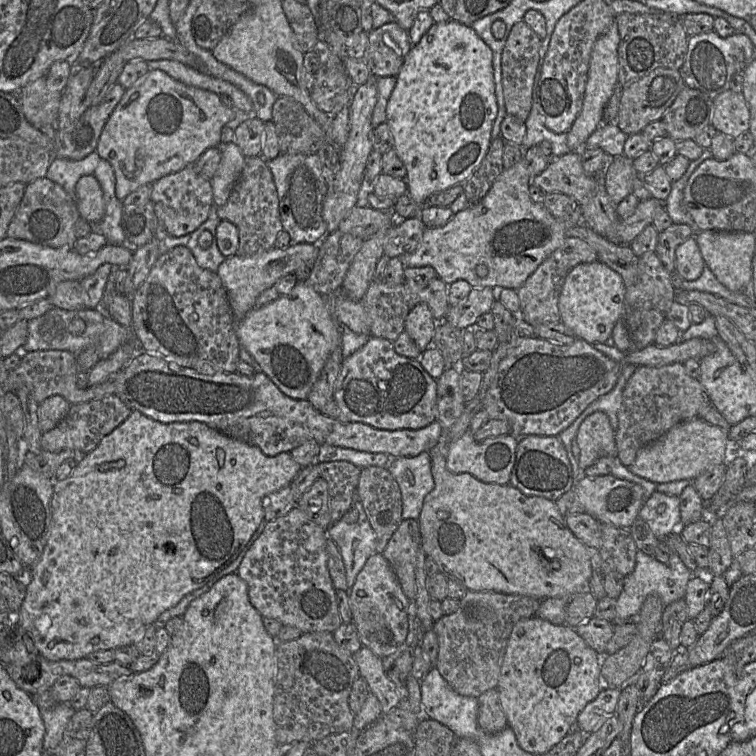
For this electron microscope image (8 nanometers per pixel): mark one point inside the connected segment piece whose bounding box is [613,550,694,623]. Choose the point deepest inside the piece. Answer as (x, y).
(668, 581)

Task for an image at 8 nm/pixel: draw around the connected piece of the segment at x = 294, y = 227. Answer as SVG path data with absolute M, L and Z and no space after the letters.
M280 153L267 161L279 198L279 212L283 230L289 233L292 243L319 244L327 232L322 216L323 201L328 192L326 180L320 169L317 153L289 154Z

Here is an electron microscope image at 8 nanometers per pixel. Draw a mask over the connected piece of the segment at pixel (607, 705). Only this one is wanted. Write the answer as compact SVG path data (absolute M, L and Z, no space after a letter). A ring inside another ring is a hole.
M603 687L597 697L578 714L575 728L585 734L597 729L605 719L616 714L620 694L621 688Z

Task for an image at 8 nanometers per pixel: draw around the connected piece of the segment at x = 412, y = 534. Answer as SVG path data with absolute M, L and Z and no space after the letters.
M406 519L393 533L382 554L409 600L416 598L415 562L419 548L421 548L419 522L415 519Z

